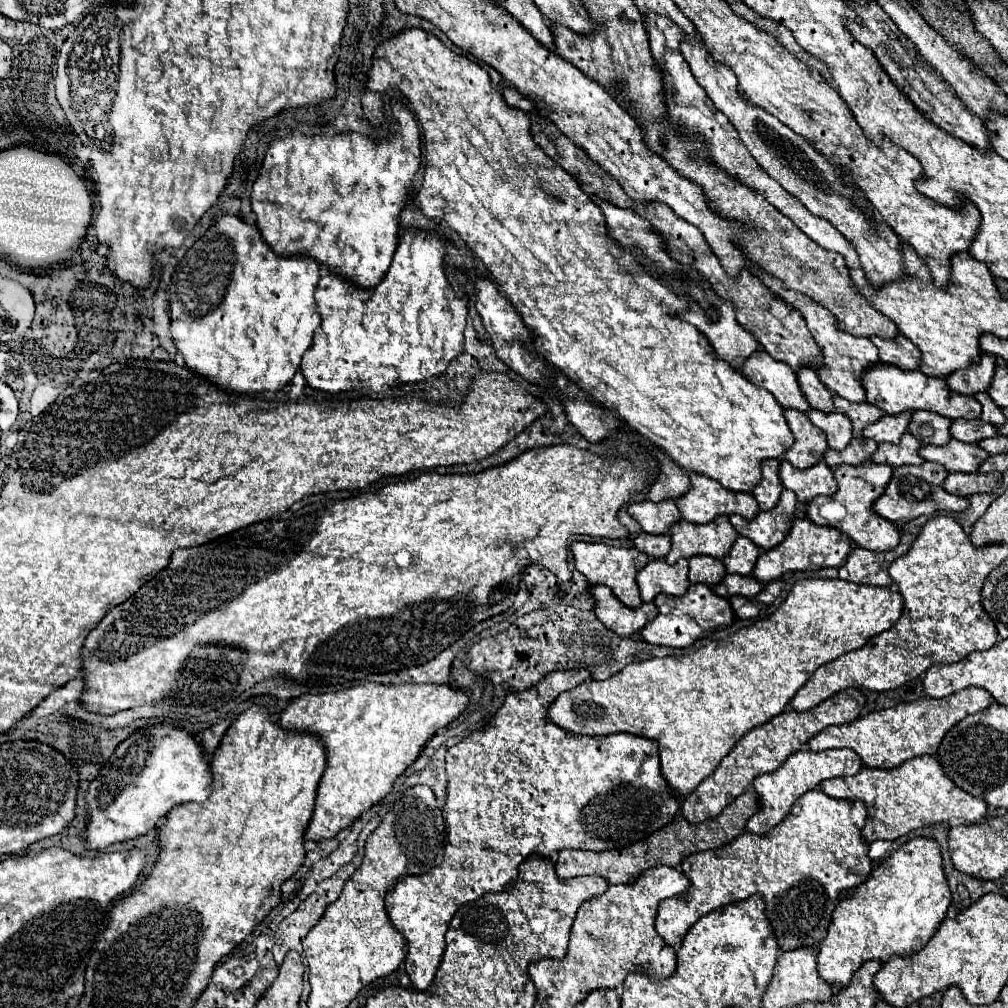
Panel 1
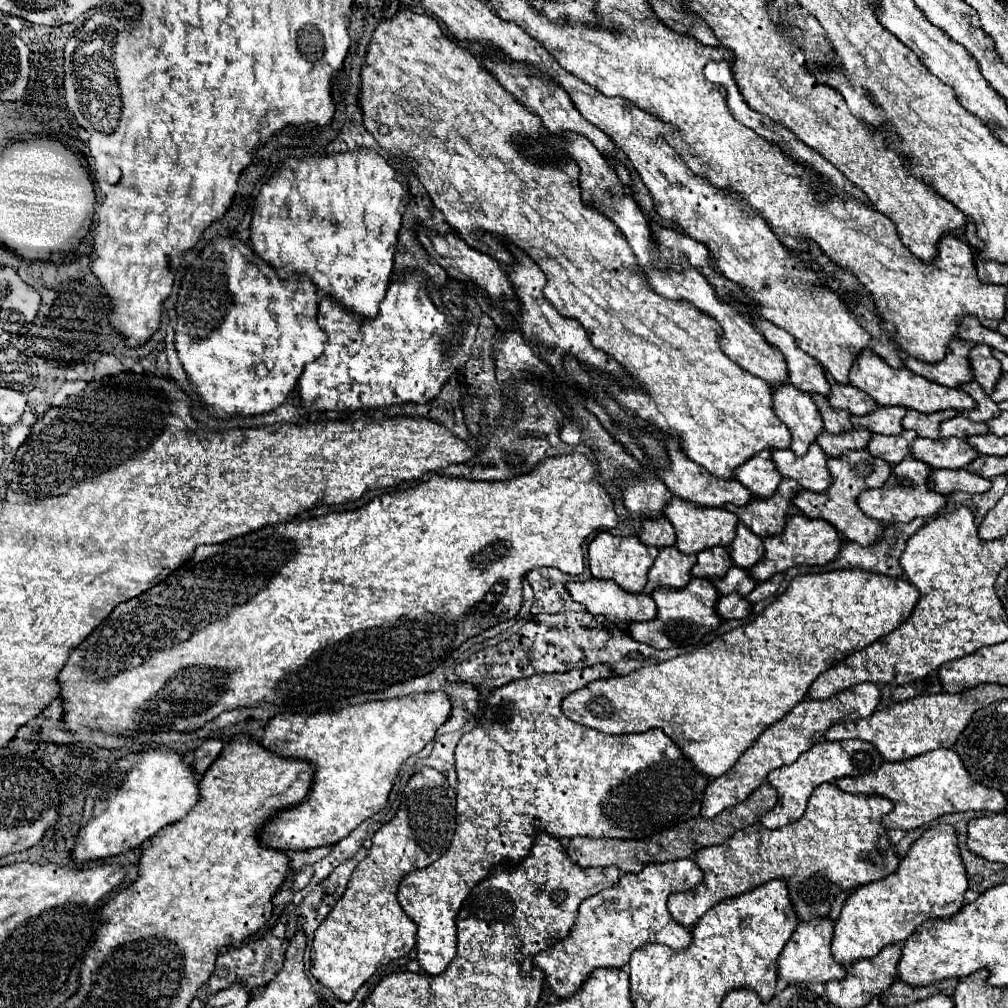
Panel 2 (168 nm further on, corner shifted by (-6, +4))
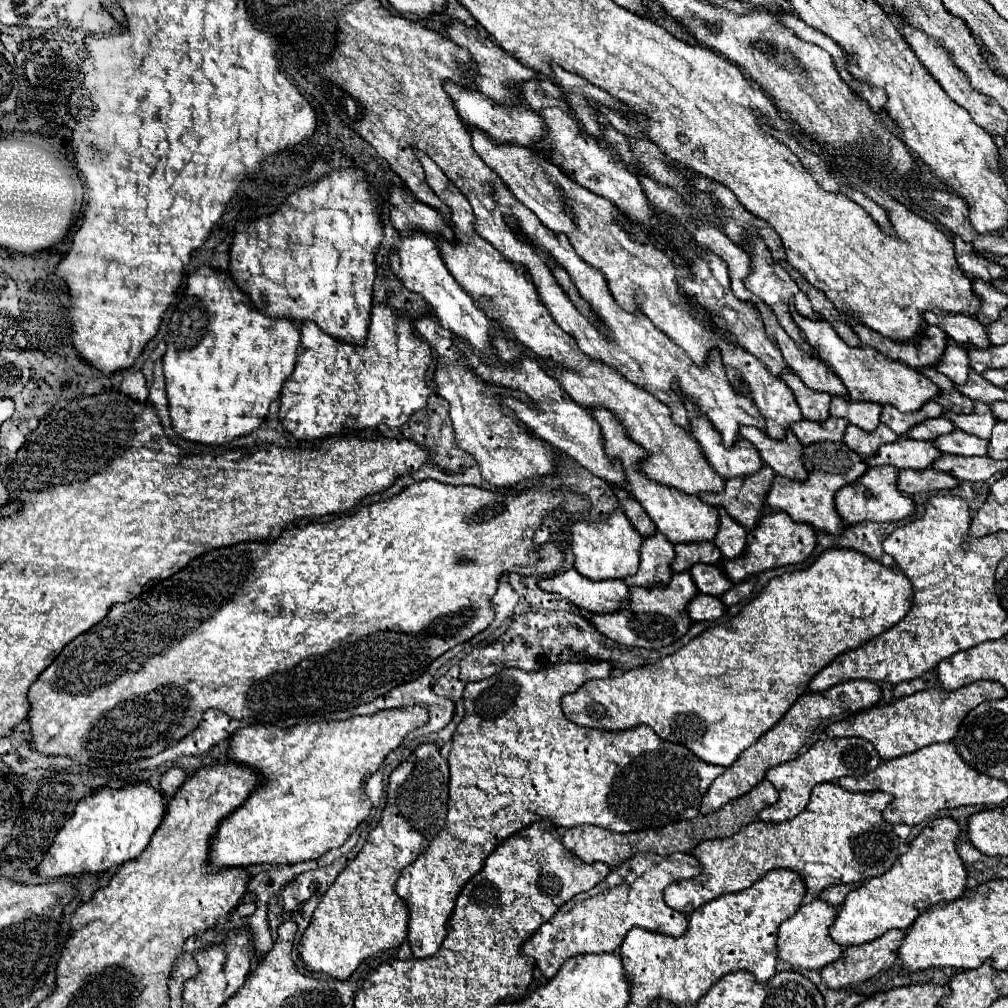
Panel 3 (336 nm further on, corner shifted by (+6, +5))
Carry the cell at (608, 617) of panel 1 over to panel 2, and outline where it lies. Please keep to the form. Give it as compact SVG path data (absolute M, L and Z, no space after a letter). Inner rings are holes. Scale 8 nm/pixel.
M588 579L568 581L566 591L574 601L582 603L592 615L604 615L612 623L648 621L656 617L656 603L644 593L626 593L614 581Z

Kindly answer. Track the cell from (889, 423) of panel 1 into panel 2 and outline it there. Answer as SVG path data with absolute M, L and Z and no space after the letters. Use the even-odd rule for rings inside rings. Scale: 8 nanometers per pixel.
M878 407L876 411L856 417L852 415L852 425L854 427L864 427L870 433L880 433L880 435L896 435L902 433L902 417L904 417L904 407Z

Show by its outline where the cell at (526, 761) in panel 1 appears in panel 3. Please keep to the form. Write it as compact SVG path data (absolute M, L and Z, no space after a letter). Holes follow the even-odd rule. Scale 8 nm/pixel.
M564 662L542 672L506 668L492 678L466 684L466 714L452 736L452 750L448 756L450 808L446 824L432 840L430 848L416 862L412 862L412 866L406 866L396 880L396 894L404 900L410 914L408 944L416 958L428 958L440 950L440 944L446 938L446 922L462 886L482 868L486 856L494 852L504 838L512 836L530 822L548 818L552 824L562 828L590 824L624 834L698 816L706 790L714 778L724 772L722 766L712 766L698 760L680 744L668 742L666 748L666 740L662 740L648 726L636 726L622 732L604 732L576 726L562 714L562 696L578 690L592 678L608 678L610 670L610 662Z

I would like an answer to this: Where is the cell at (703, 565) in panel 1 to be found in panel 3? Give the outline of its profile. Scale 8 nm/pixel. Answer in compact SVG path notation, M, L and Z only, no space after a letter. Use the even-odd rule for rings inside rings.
M690 542L690 544L676 544L676 560L672 562L674 572L686 572L692 564L718 564L720 550L712 542Z

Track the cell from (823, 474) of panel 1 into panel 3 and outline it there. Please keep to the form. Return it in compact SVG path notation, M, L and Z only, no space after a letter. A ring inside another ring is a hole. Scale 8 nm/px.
M742 426L740 434L758 448L764 464L770 466L776 474L796 482L806 480L808 472L802 462L802 444L796 440L792 430L786 432L784 440L772 440L754 426Z

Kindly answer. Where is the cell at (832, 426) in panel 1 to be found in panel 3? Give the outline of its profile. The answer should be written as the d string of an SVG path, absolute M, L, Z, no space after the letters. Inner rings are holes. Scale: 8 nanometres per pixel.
M784 372L782 376L784 376L782 380L792 388L804 418L808 418L808 420L828 420L828 416L830 416L828 408L830 408L832 396L810 390L794 372Z

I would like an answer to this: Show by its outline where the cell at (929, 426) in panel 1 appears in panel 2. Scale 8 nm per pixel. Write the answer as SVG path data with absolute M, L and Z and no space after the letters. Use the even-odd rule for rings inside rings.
M956 409L938 411L938 413L932 413L932 415L916 413L916 411L906 411L906 415L904 415L904 419L902 419L902 427L916 431L920 437L934 439L934 437L938 437L938 433L940 433L940 431L938 431L940 421L952 419L952 417L956 417L956 415L958 415Z

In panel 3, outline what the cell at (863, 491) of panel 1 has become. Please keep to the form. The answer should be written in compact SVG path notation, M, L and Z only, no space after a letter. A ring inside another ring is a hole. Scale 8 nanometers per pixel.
M820 442L820 444L806 446L802 456L804 456L804 466L808 470L808 480L794 482L794 480L776 476L766 496L766 502L776 510L784 510L796 522L806 522L820 532L838 536L840 532L844 532L846 524L834 506L834 496L842 486L848 486L854 480L858 480L858 476L862 476L868 470L868 464L856 452L852 452L844 442L836 442L836 444Z

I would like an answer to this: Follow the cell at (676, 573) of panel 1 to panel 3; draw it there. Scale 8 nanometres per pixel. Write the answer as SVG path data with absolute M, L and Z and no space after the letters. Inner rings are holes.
M656 532L644 538L640 548L640 568L636 576L628 576L624 582L632 586L664 586L672 578L672 562L676 558L674 544L668 544L666 536Z

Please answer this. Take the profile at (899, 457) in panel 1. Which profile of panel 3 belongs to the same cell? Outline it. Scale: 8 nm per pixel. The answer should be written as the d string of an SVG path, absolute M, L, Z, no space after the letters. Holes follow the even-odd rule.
M848 424L846 434L844 434L846 446L848 446L850 450L858 452L858 456L862 456L864 460L870 458L870 456L874 456L880 446L890 444L890 442L896 442L898 438L900 438L900 436L898 436L896 432L892 432L892 430L890 430L888 426L884 426L884 424L880 424L880 426L878 426L874 432L870 432L870 434L864 432L864 430L858 428L858 426Z

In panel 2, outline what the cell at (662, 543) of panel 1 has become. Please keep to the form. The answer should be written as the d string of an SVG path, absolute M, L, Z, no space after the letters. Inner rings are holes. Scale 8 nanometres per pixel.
M648 517L648 519L642 519L642 529L638 537L642 543L654 545L660 549L660 547L674 545L676 533L666 517Z

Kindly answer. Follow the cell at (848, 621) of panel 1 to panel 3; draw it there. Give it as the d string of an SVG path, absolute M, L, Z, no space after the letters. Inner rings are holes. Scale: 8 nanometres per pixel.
M826 550L810 568L786 572L772 578L764 592L744 606L728 624L704 630L678 652L662 658L658 664L626 670L606 680L590 680L576 692L562 698L564 716L578 724L598 730L630 730L638 724L650 726L662 740L686 746L700 760L728 768L738 754L752 746L762 732L770 730L786 710L808 690L808 682L836 656L902 620L912 606L910 580L900 572L870 560L856 550Z

